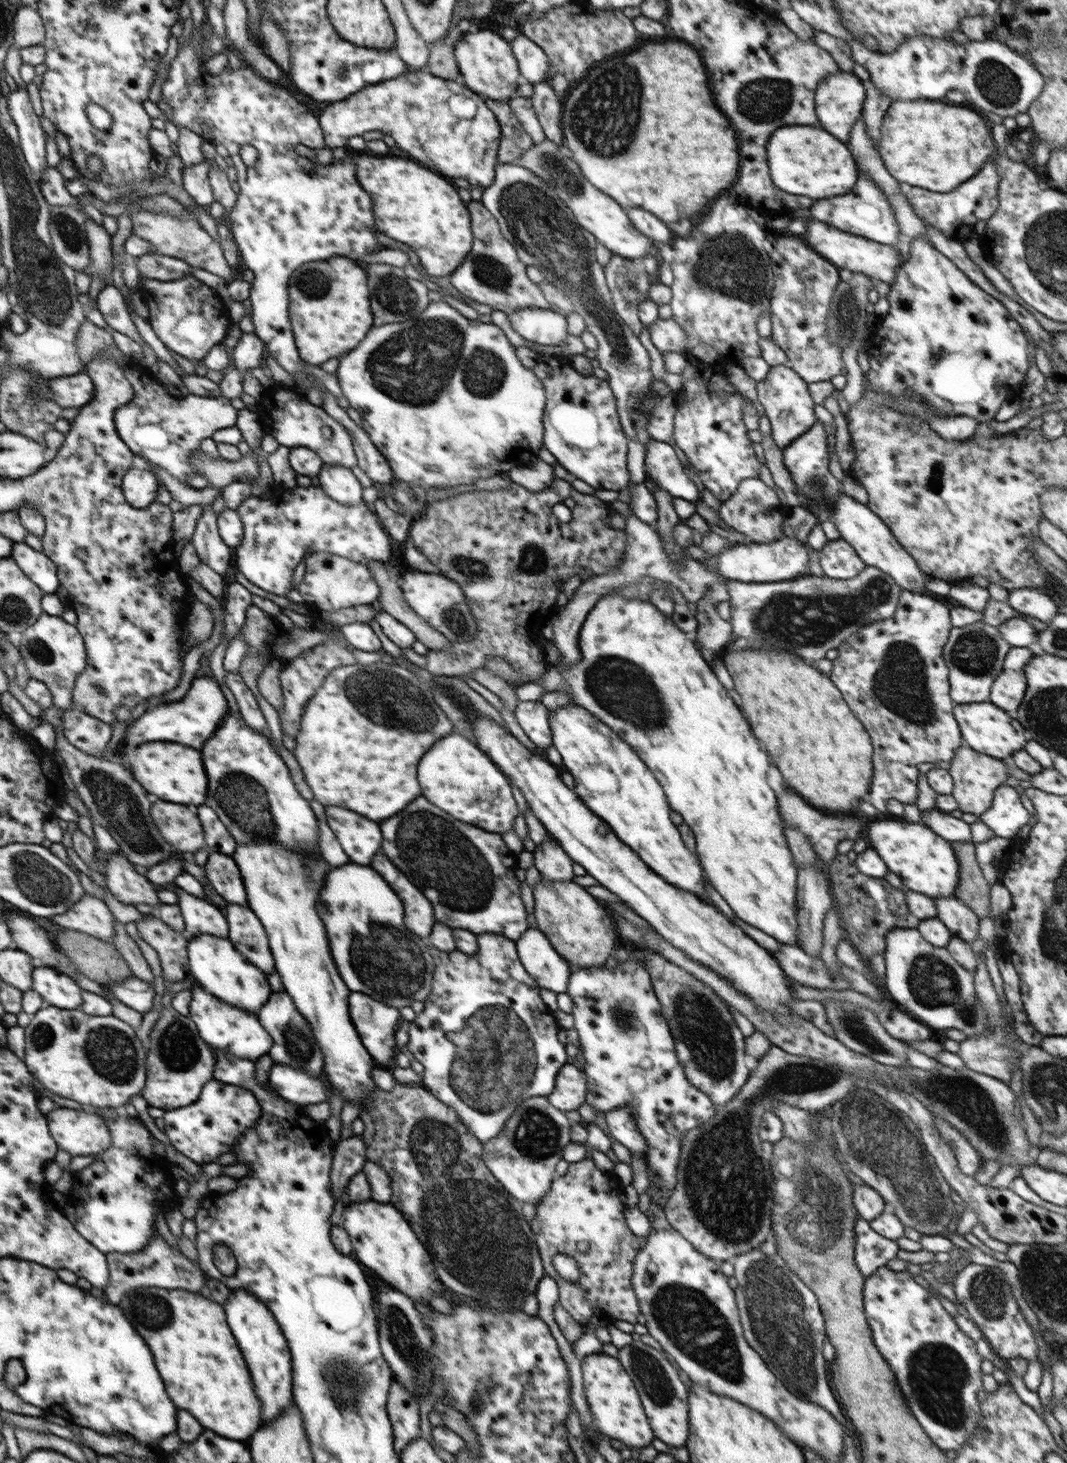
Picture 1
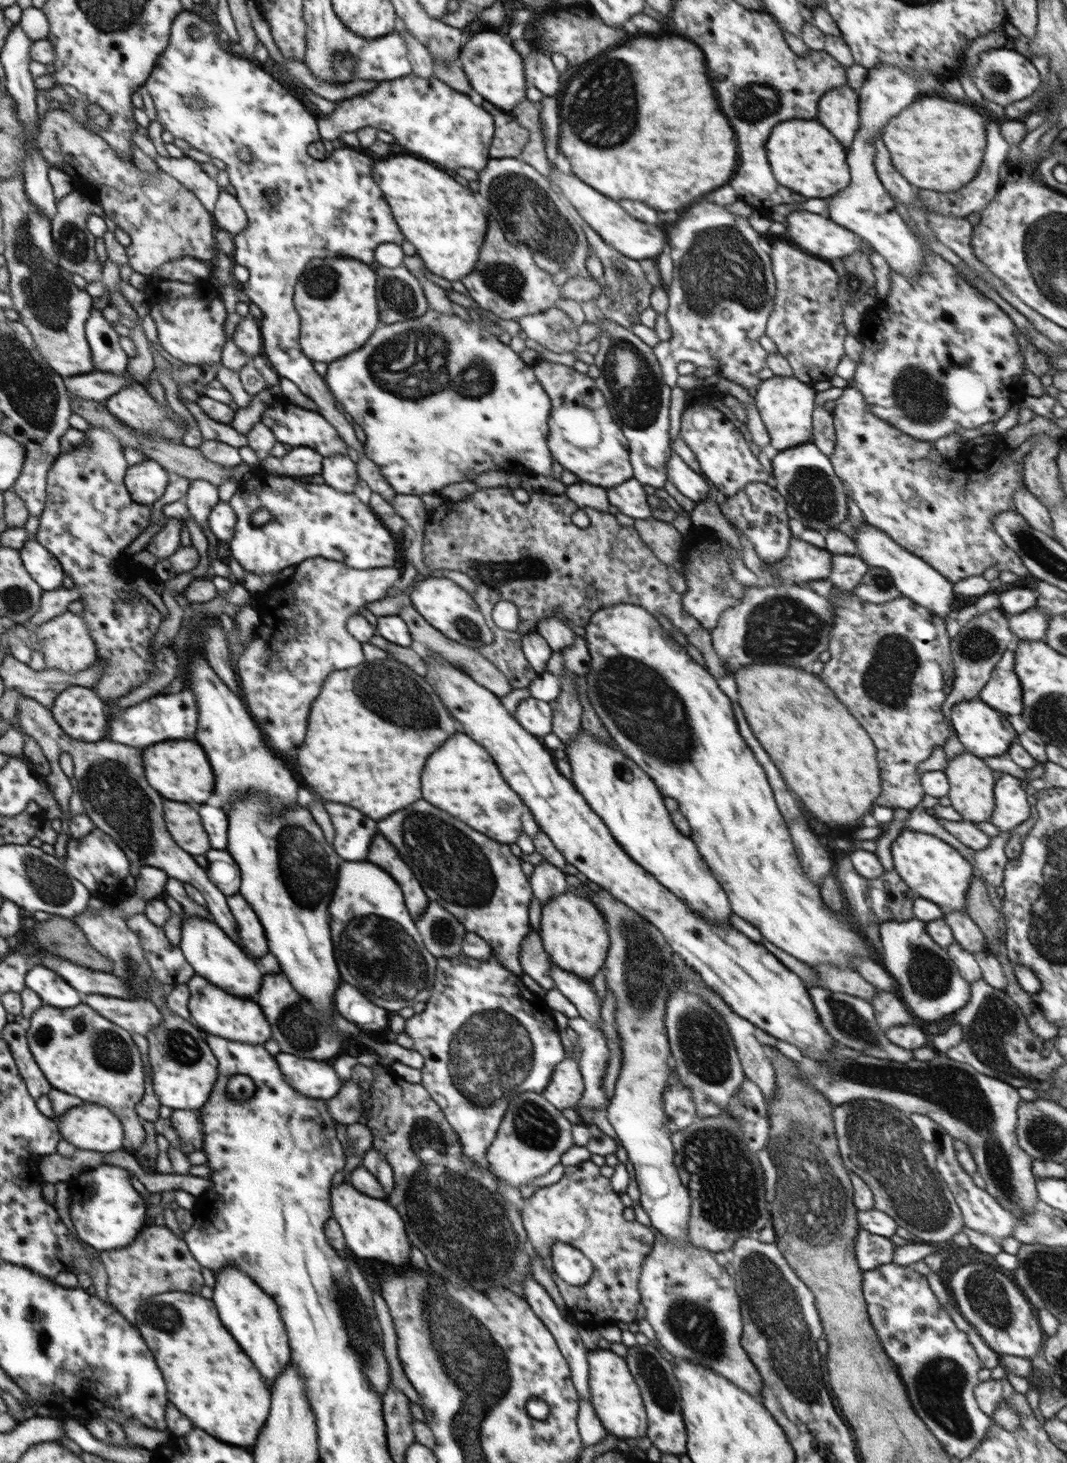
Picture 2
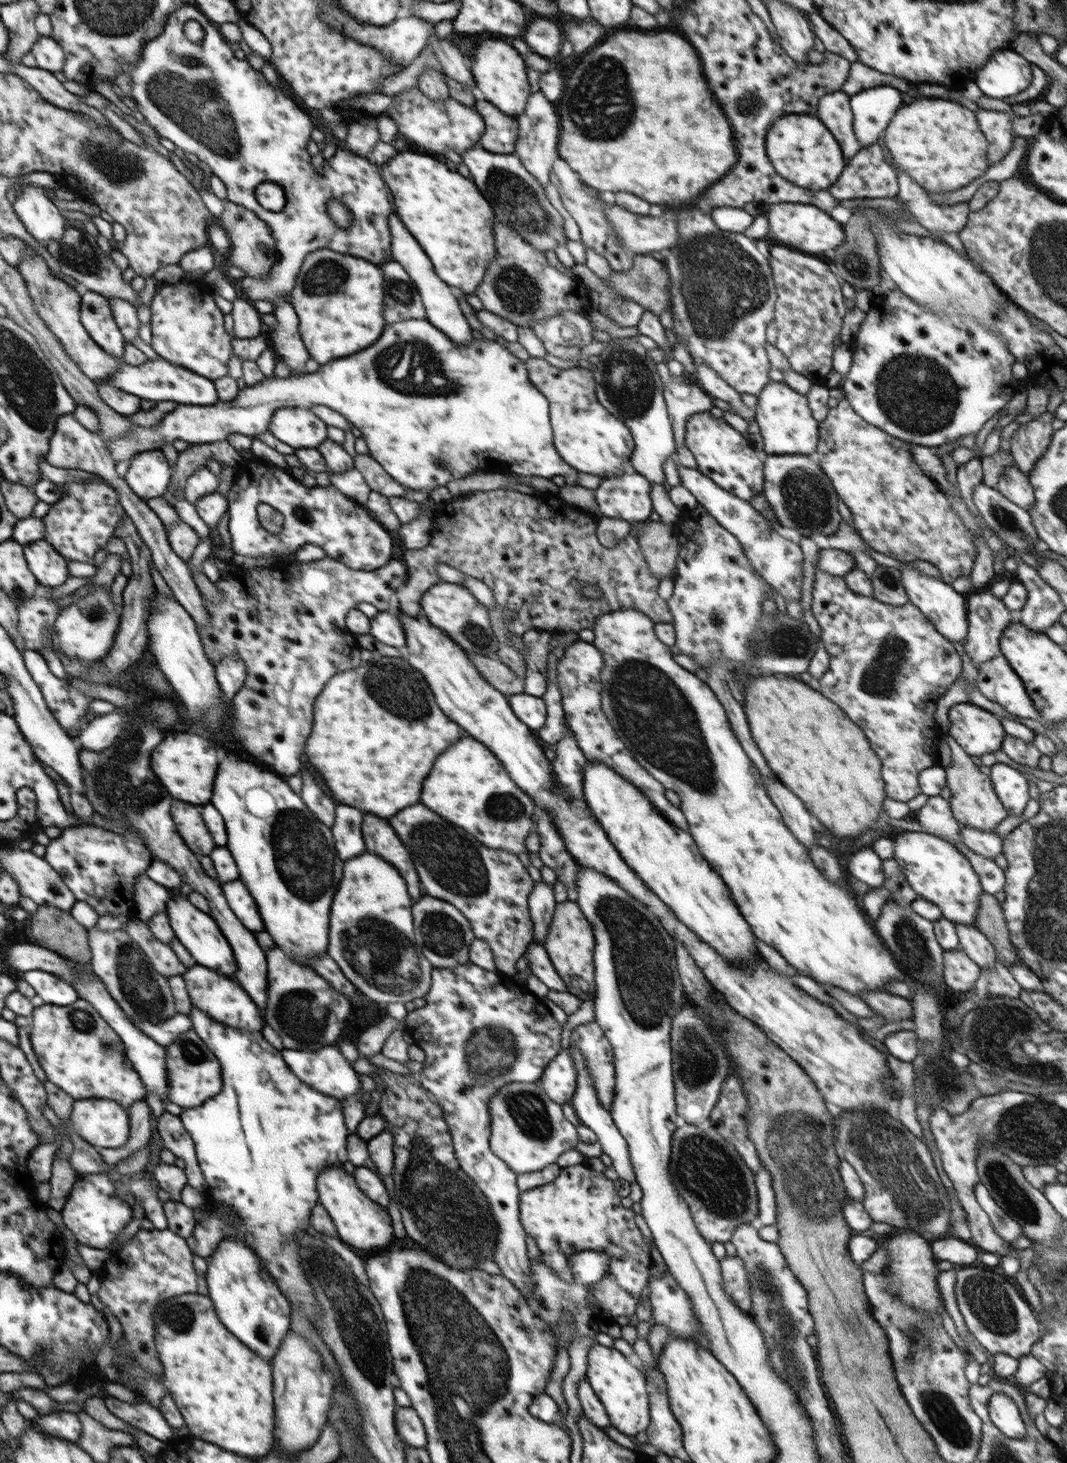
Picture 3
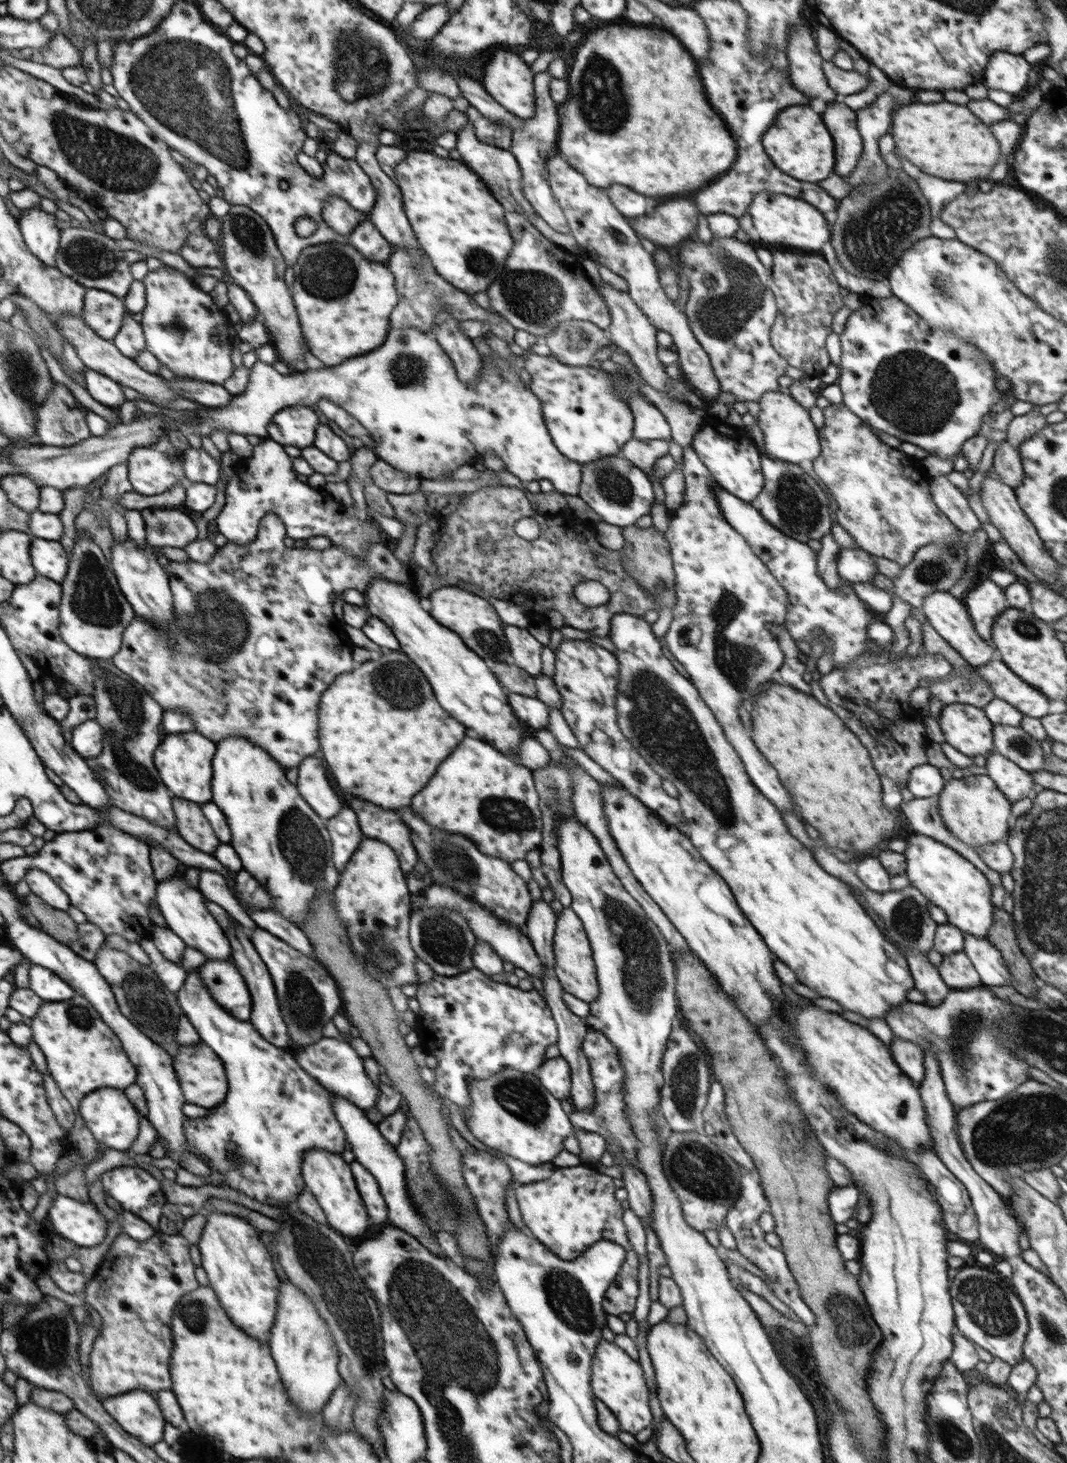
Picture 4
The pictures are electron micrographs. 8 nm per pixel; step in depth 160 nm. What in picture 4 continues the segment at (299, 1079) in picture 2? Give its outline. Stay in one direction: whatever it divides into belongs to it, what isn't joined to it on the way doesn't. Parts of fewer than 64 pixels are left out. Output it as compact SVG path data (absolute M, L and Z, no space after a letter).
M323 1037L315 1044L304 1047L302 1052L296 1052L293 1057L304 1072L308 1073L310 1077L314 1078L314 1081L320 1083L331 1094L338 1094L342 1099L350 1101L362 1110L376 1108L378 1086L368 1077L368 1073L364 1069L364 1059L343 1038Z

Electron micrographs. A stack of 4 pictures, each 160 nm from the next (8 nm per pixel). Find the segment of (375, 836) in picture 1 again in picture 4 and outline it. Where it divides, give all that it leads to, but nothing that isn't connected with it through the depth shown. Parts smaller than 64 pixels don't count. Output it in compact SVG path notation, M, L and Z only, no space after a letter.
M341 808L338 814L326 819L325 825L332 842L334 864L341 873L356 852L363 833L358 826L356 814L350 808Z

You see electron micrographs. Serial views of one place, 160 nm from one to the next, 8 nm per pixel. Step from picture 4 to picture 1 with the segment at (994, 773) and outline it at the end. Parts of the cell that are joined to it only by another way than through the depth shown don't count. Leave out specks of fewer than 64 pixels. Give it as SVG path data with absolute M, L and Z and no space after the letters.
M1004 783L994 791L992 806L979 817L995 832L995 836L1013 840L1031 814L1031 808L1014 787Z

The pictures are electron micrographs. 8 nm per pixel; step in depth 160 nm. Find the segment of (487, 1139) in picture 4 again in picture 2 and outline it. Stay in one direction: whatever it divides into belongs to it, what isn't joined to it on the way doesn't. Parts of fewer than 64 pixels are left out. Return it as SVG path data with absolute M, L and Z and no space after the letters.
M534 1091L516 1094L508 1105L495 1139L487 1148L485 1159L496 1177L506 1185L520 1189L534 1179L542 1178L560 1163L564 1152L575 1145L571 1132L572 1123L544 1099L543 1094Z

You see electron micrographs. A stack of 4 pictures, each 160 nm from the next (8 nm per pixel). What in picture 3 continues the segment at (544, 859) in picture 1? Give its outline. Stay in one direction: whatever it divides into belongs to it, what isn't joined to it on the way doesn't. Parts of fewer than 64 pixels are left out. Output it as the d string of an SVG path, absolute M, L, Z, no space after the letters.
M544 881L535 883L529 894L529 911L535 940L538 940L539 944L544 942L556 905L553 886Z

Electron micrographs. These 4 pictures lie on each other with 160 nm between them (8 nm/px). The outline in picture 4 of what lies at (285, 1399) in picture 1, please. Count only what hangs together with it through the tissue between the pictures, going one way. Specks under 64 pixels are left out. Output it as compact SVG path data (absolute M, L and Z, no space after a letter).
M209 1212L197 1244L209 1285L230 1321L252 1338L269 1342L281 1281L274 1271L272 1257L258 1235L258 1229L236 1215Z

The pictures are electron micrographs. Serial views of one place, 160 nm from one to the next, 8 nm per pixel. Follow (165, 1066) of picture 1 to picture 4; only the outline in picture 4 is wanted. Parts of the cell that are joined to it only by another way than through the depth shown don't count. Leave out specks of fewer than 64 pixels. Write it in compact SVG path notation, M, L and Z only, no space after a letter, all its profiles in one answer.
M194 1042L190 1045L180 1045L180 1052L173 1060L173 1070L176 1072L186 1103L194 1104L204 1109L214 1109L214 1106L225 1101L228 1090L228 1078L224 1064L204 1042Z

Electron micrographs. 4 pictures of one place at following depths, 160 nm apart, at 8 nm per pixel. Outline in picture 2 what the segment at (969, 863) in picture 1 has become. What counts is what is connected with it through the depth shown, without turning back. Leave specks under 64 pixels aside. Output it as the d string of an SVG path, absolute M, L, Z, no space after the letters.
M972 875L965 898L965 912L980 927L986 940L987 952L997 956L1004 952L1004 942L1000 941L999 914L996 911L985 882L980 877Z

